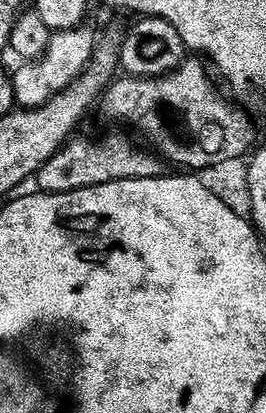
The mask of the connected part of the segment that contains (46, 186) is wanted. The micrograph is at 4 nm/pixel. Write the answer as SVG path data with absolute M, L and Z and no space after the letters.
M104 135L101 139L69 138L46 162L37 169L34 182L41 191L66 193L74 189L86 189L90 185L102 185L115 179L141 179L161 174L162 159L135 147L124 135Z

